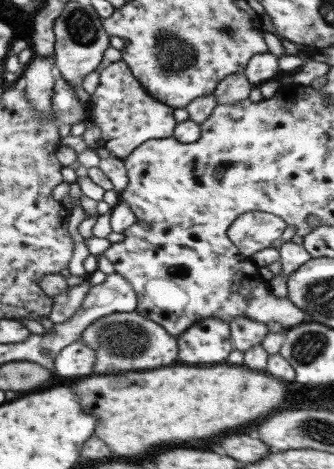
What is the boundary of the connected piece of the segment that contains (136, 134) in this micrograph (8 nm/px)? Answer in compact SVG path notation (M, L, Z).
M124 60L103 67L98 88L86 105L88 119L92 119L102 133L98 148L106 148L120 159L125 159L143 142L172 137L177 125L173 115L174 109L151 98L137 78L134 78Z

